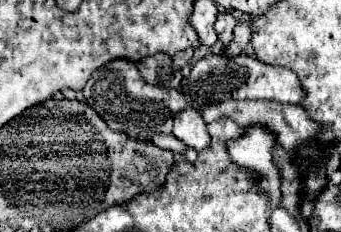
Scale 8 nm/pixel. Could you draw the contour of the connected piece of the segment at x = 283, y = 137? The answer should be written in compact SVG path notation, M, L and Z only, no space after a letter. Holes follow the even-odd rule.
M227 100L223 104L209 104L207 108L199 108L203 118L209 122L217 120L217 118L233 118L239 126L259 126L269 128L269 132L273 132L281 146L287 148L289 152L295 152L295 148L303 142L311 138L311 120L307 120L307 114L303 112L303 108L299 106L291 106L291 104L281 104L281 102L268 101L268 100ZM215 112L215 116L213 116Z

